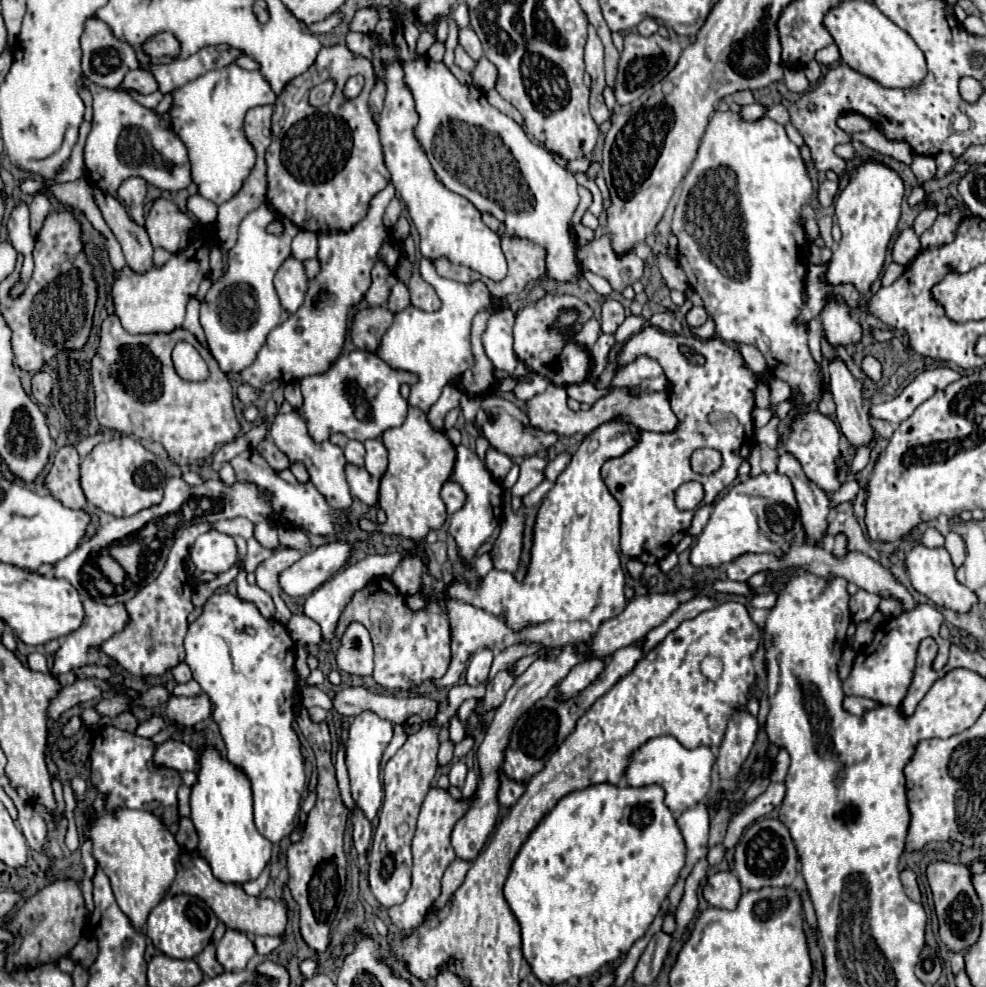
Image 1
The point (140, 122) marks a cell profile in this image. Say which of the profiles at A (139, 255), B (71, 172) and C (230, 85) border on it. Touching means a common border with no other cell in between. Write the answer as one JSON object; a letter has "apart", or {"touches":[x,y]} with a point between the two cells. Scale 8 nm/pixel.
{"A":{"touches":[105,191]},"B":{"touches":[83,149]},"C":{"touches":[186,152]}}

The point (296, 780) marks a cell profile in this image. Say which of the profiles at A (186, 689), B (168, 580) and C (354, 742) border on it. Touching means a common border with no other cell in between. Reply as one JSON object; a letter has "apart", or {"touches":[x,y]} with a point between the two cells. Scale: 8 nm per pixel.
{"A":{"touches":[198,683]},"B":{"touches":[183,642]},"C":"apart"}

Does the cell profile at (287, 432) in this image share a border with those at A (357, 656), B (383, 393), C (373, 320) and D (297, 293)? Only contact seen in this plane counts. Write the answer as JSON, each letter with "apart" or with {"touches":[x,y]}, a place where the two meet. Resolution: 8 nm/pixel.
{"A":"apart","B":{"touches":[307,429]},"C":"apart","D":"apart"}

